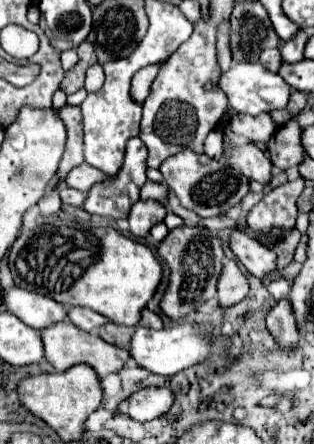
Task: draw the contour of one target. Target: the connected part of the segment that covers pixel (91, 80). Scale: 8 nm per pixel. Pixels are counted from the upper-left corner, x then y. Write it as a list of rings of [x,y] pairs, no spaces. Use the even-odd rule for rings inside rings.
[[[96,63],[96,65],[92,65],[88,71],[86,71],[86,91],[88,93],[94,93],[94,91],[98,91],[100,87],[102,87],[102,83],[104,83],[104,71],[102,71],[102,67]]]

